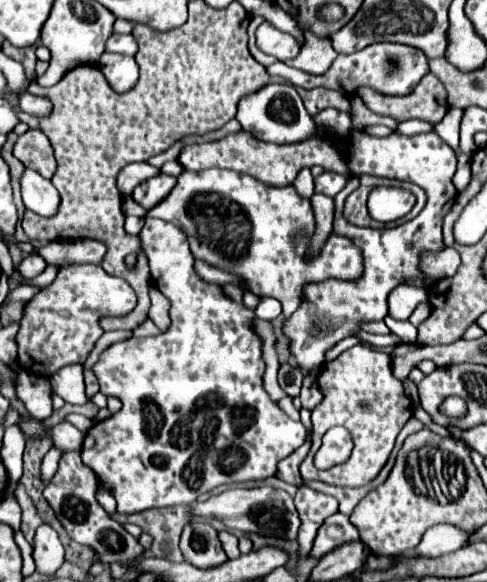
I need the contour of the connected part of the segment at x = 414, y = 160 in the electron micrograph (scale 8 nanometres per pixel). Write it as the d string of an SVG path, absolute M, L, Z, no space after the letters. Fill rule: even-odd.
M353 131L349 135L349 171L351 177L341 193L335 195L335 221L333 233L347 235L347 239L361 249L365 273L361 279L343 281L343 279L325 279L321 283L307 283L303 287L301 307L285 319L283 333L289 339L289 353L297 359L303 377L309 377L313 369L325 363L325 355L333 349L341 339L353 337L361 323L381 321L387 317L387 295L393 287L405 283L407 279L421 279L427 287L433 283L429 275L421 275L417 271L417 259L421 259L421 251L441 251L443 237L441 237L441 221L445 213L457 199L457 189L453 183L455 167L457 167L457 153L441 141L433 131L421 133L413 137L391 133L387 137L373 137L365 131ZM361 175L375 175L375 177L391 177L419 185L427 195L427 205L423 211L399 225L399 227L357 227L343 219L343 201L351 191L359 187Z

